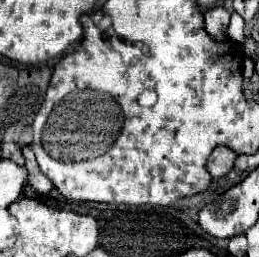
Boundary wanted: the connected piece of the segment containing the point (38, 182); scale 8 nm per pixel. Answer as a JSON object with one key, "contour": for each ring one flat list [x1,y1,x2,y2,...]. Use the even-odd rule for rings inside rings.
{"contour":[[29,145,23,147,23,157,25,157,25,167,27,167,27,171,29,171,29,185,31,185,37,193,47,195,47,193,53,189,53,185,51,185,51,181,41,173,41,169,39,169,39,165,37,165,37,161,35,161,35,155,33,155,33,151,31,151]]}

